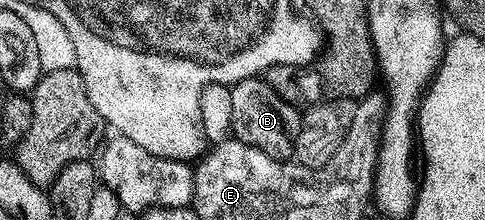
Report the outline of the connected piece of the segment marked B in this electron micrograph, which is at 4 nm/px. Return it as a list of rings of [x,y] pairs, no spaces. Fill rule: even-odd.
[[[265,78],[242,79],[230,87],[232,93],[231,128],[233,138],[252,145],[268,157],[290,161],[294,159],[294,145],[298,142],[298,129],[302,115],[293,103],[284,101],[276,89],[266,84]]]

